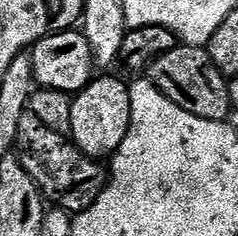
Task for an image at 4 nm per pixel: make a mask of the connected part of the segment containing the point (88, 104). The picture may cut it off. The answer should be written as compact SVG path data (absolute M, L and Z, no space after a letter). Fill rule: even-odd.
M111 75L99 76L96 76L80 93L74 94L71 102L69 137L88 157L107 159L118 151L126 132L129 131L130 91L126 80L123 82L115 77L107 77Z

